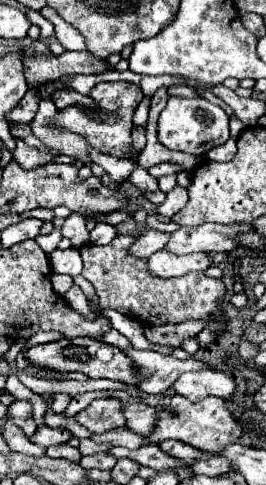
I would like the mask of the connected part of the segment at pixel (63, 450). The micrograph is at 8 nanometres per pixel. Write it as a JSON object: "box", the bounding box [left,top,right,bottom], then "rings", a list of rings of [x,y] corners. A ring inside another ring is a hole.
{"box":[46,445,80,463],"rings":[[[56,445],[56,447],[48,447],[46,449],[46,455],[48,457],[64,457],[64,459],[68,459],[68,461],[74,461],[74,463],[78,463],[80,461],[80,451],[78,449],[74,449],[74,447],[70,447],[70,445]]]}

